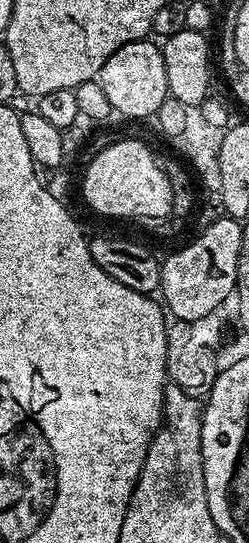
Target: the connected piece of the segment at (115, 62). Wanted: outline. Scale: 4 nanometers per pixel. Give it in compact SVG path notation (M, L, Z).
M151 39L125 43L125 47L113 51L105 67L101 67L97 79L101 87L105 87L105 95L109 98L112 110L118 116L120 113L123 117L154 118L162 101L169 96L163 50L154 43L156 44Z

